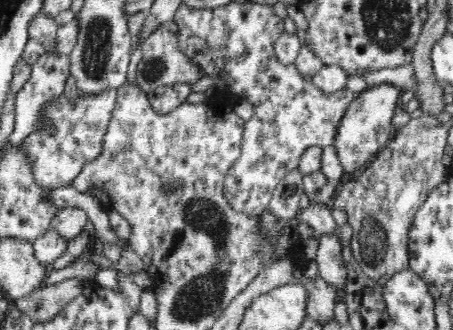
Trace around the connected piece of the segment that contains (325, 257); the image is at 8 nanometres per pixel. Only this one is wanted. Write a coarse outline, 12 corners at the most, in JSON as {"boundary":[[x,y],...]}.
{"boundary":[[317,235],[317,275],[345,297],[348,271],[335,236]]}

